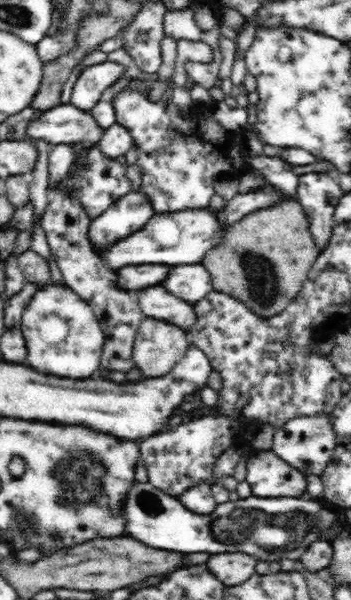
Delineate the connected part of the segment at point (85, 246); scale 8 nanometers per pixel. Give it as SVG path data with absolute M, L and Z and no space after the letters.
M59 188L49 197L42 214L41 225L51 253L61 268L61 283L76 292L83 300L91 302L91 308L99 318L105 337L101 366L110 371L124 371L126 374L132 368L137 368L132 357L132 348L144 313L139 303L129 296L128 291L116 284L114 270L105 267L94 252L89 236L91 221L92 218L85 212L80 201L76 200L75 196L69 196L67 188Z

